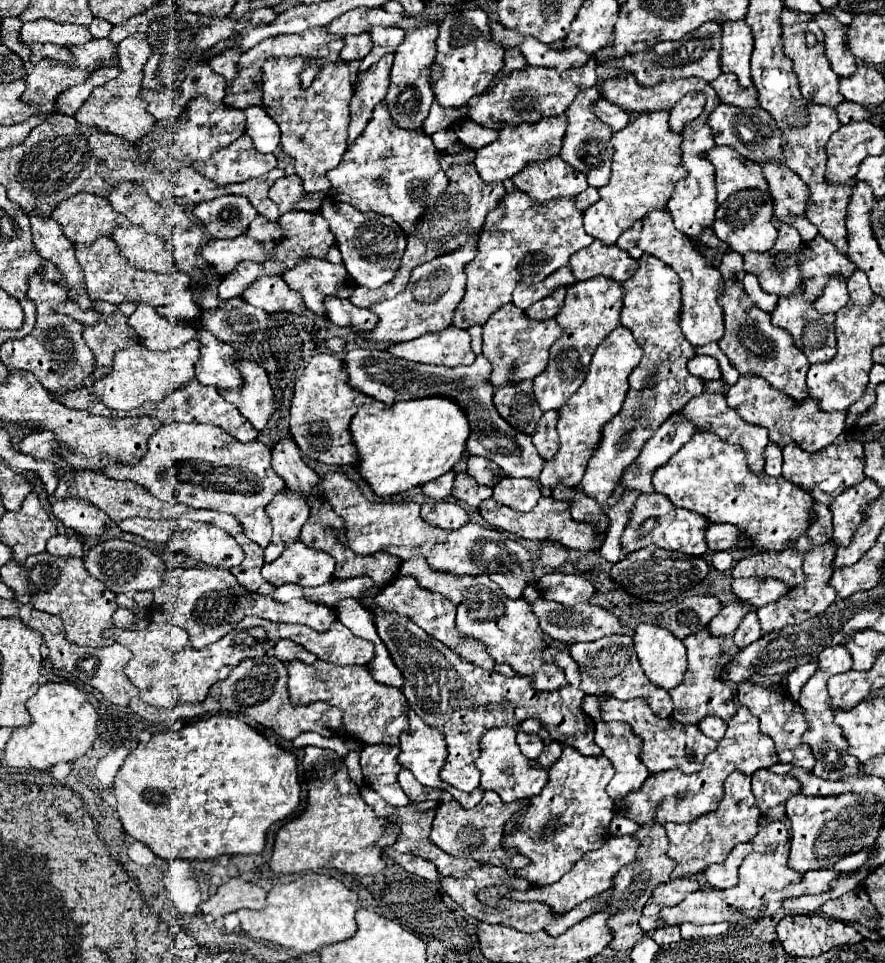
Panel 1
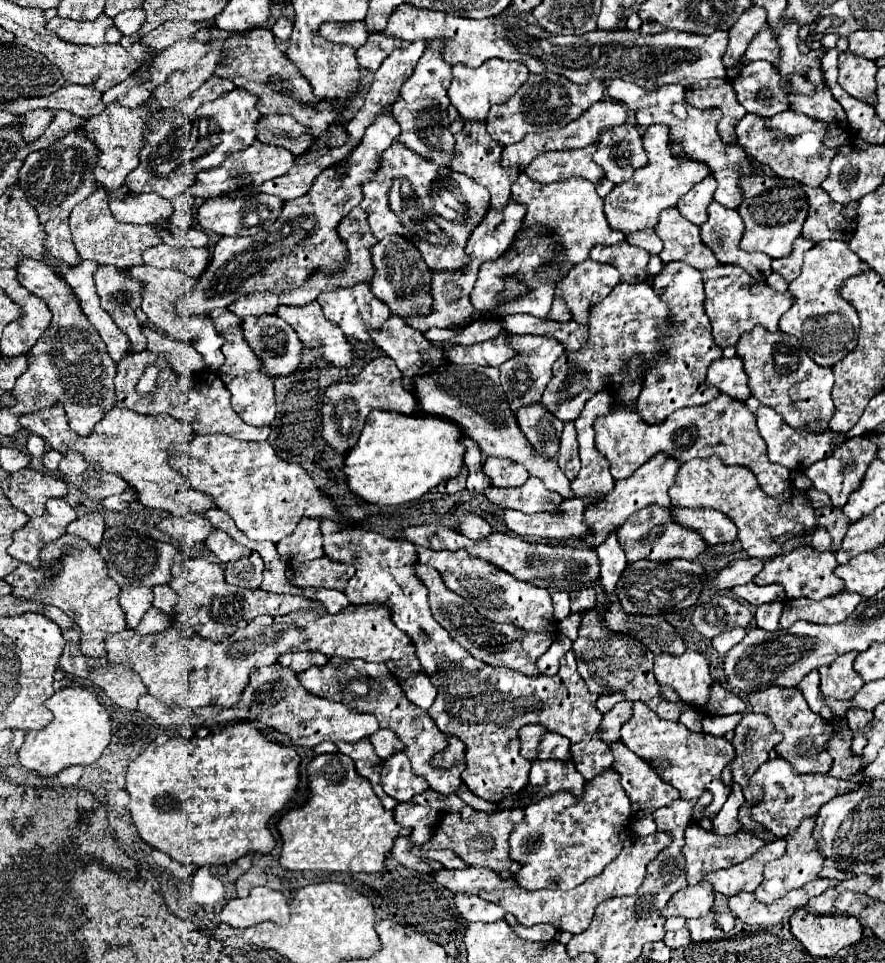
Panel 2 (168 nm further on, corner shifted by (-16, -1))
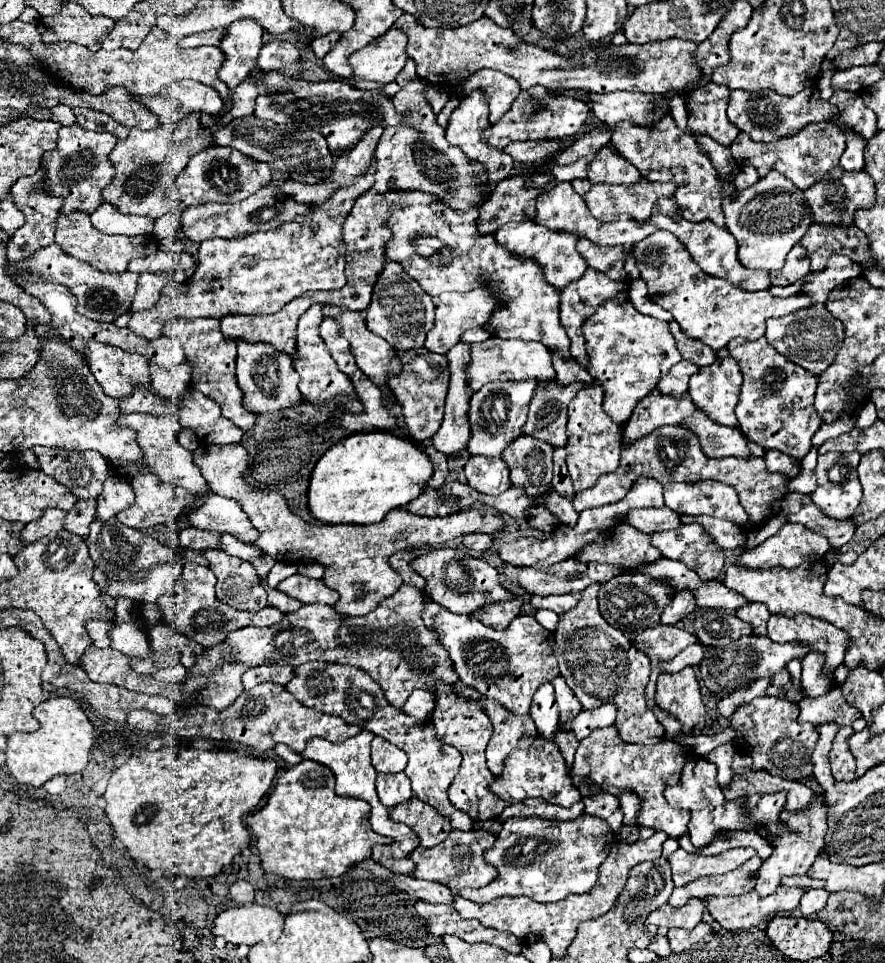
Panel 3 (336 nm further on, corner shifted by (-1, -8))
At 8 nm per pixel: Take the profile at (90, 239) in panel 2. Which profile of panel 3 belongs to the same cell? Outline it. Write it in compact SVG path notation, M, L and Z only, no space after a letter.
M73 214L69 218L59 218L55 242L69 256L75 256L77 260L87 262L103 272L125 272L127 264L133 258L143 258L157 252L157 240L153 236L107 236L91 226L87 214Z

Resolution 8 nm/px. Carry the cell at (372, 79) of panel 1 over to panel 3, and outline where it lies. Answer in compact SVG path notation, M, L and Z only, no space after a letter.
M373 166L369 168L369 174L363 174L361 178L357 178L357 182L353 182L353 186L337 190L337 194L333 194L333 198L329 198L327 206L313 206L315 212L311 214L311 218L307 218L301 224L289 222L289 224L281 226L281 230L253 234L253 236L245 236L245 238L237 238L237 240L211 238L211 240L201 242L199 254L197 254L197 268L195 268L193 276L187 280L189 294L181 294L177 298L161 296L153 308L131 312L127 328L137 336L155 340L157 336L161 336L161 328L169 318L183 316L183 318L217 318L217 320L221 320L223 316L229 316L229 314L267 316L267 314L279 312L287 302L301 296L303 292L343 288L345 286L345 274L343 274L343 270L345 270L345 242L343 242L341 226L343 226L345 218L349 216L355 198L361 196L365 190L369 190L369 186L373 186Z

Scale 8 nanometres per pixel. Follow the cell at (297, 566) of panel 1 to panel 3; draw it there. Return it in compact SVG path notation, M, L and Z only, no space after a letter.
M293 574L293 576L285 578L283 582L279 582L277 590L285 592L291 598L297 598L303 604L317 604L319 602L319 604L335 606L335 602L339 600L339 594L335 590L329 590L323 580L305 578L301 574Z

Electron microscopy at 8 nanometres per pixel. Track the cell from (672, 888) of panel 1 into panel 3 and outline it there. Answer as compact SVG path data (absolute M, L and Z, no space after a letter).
M689 900L685 906L681 908L673 908L669 904L661 906L661 910L655 910L653 914L649 914L647 922L655 924L655 926L667 926L667 928L685 928L685 930L693 930L703 916L705 904L701 900Z

